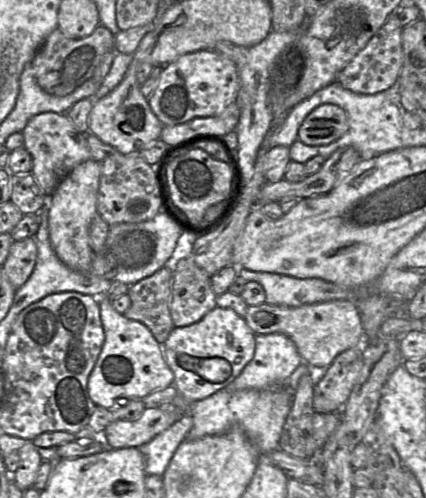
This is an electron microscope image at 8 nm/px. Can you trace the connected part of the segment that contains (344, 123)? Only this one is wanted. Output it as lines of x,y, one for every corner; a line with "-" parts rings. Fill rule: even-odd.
326,103
312,110
298,129
298,139
309,146
329,144
348,129
348,115
340,106

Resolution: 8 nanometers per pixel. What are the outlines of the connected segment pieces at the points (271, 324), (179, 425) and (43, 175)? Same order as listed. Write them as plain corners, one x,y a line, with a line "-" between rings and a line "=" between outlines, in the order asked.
336,299
298,307
265,302
248,306
244,319
255,334
281,333
289,337
302,357
302,362
311,368
327,368
340,353
364,343
361,317
352,299
=
182,414
164,431
137,447
145,458
146,474
164,474
174,452
192,427
191,414
=
45,112
33,116
22,131
24,148
32,157
32,175
45,195
53,194
59,183
80,163
91,158
86,134
80,132
66,114

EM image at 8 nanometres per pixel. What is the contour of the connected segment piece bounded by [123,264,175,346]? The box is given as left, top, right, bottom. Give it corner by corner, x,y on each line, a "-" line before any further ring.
172,264
130,286
128,295
131,305
123,313
128,319
148,327
162,346
175,327
169,310
171,290

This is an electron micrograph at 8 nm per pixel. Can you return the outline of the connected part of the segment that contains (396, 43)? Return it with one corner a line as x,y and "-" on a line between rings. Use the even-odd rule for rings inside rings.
397,11
391,13
367,45
338,74
336,82
346,89
360,94
376,94
392,87
399,77
404,60
402,48
403,28

